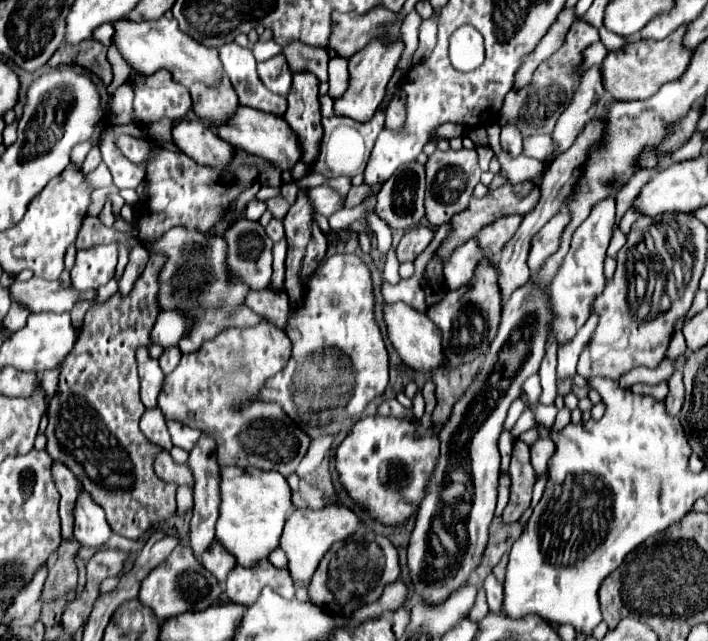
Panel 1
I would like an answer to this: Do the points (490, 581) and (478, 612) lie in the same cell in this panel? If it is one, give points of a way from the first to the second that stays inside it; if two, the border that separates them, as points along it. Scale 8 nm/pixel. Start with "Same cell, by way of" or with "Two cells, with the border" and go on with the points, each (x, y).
Two cells, with the border (483, 584), (485, 589), (485, 596), (487, 597), (487, 604), (490, 608), (490, 611)

